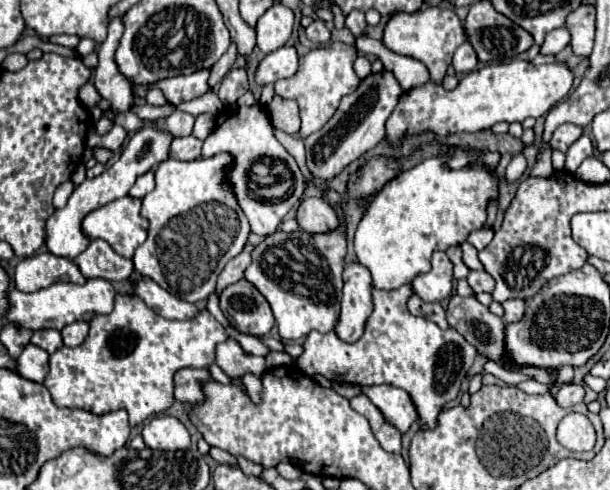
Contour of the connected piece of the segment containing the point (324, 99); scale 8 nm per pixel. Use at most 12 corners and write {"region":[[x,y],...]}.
{"region":[[330,41],[278,79],[300,105],[306,139],[334,115],[352,85],[356,49]]}

